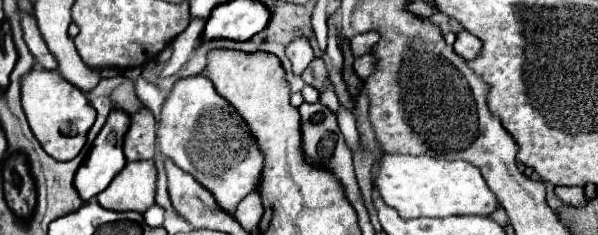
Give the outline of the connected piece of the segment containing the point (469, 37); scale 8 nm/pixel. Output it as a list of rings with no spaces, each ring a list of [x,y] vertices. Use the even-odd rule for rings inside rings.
[[[461,30],[461,32],[457,32],[453,50],[459,56],[463,56],[465,60],[475,60],[475,54],[479,54],[479,40],[473,34],[467,34],[465,30]]]

